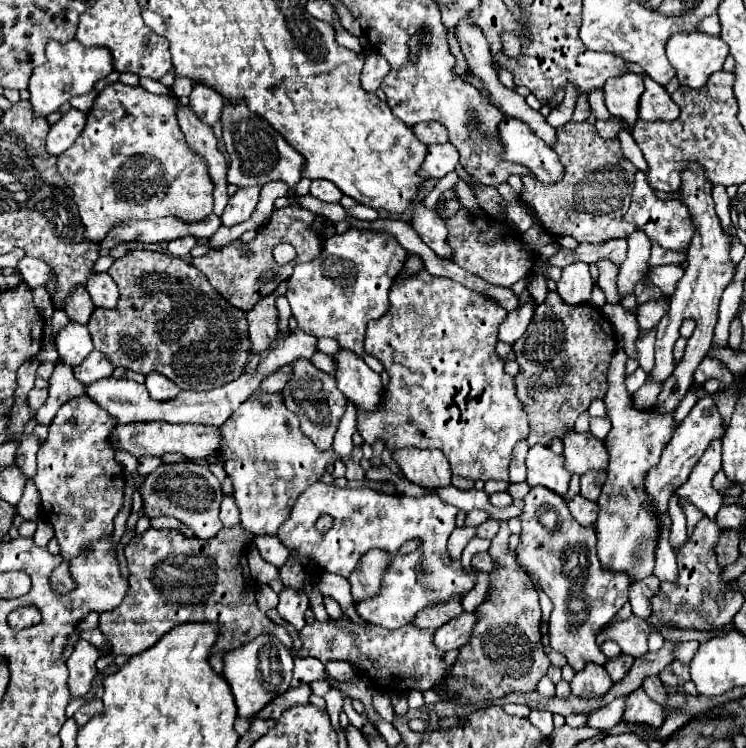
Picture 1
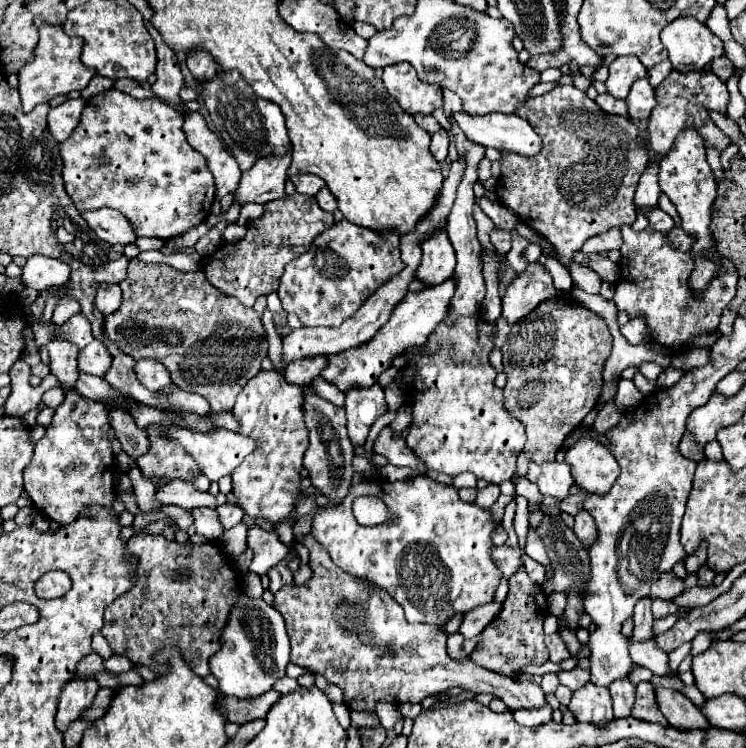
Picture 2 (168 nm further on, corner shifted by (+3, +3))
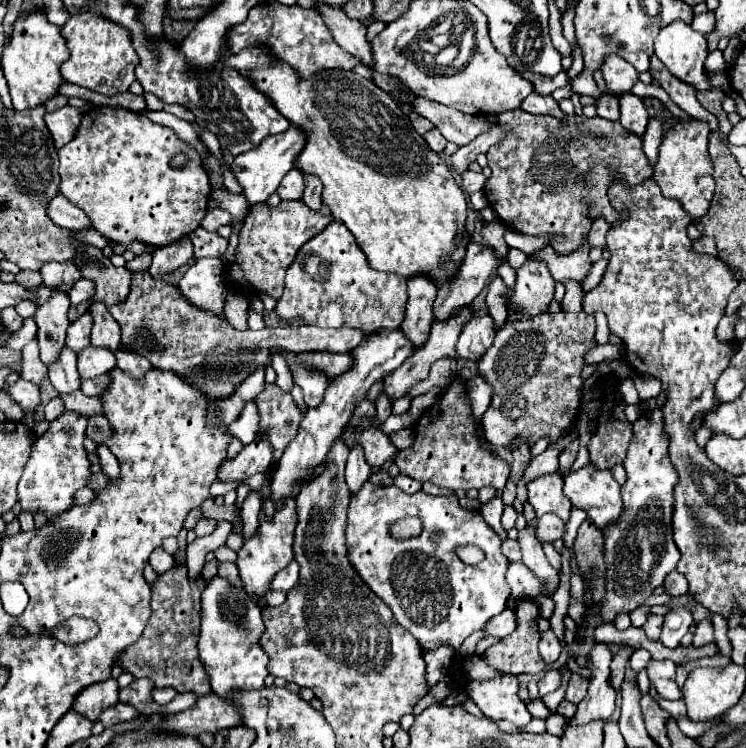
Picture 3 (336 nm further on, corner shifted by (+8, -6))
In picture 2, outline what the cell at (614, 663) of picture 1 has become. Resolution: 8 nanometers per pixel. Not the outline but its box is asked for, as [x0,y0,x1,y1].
[609,677,635,717]

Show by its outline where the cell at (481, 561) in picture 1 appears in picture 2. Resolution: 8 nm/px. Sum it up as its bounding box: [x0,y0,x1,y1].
[489,545,521,579]

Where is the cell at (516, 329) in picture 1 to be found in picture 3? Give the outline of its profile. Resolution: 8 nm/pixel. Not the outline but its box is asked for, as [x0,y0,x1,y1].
[510,258,556,316]

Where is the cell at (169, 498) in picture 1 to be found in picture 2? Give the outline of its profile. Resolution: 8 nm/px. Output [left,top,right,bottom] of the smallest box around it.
[191,509,223,541]

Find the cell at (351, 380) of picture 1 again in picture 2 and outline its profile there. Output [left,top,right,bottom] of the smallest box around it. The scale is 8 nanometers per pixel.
[345,385,385,445]

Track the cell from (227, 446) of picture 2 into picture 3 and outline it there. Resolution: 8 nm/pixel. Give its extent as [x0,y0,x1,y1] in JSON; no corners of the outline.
[218,440,274,482]

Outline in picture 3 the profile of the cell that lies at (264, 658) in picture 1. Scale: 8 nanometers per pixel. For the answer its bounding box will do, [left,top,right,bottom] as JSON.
[200,576,268,698]

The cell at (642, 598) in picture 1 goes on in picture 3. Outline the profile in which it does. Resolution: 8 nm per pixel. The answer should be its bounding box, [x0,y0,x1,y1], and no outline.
[608,646,632,690]

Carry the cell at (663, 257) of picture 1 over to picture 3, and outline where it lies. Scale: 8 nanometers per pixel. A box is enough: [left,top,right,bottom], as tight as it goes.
[694,236,716,256]

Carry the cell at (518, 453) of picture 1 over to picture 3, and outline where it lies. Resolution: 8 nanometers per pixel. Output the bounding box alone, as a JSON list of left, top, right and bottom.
[518,518,558,588]

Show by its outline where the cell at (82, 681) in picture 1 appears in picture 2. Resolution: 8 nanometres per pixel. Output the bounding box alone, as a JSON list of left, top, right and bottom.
[57,677,97,731]

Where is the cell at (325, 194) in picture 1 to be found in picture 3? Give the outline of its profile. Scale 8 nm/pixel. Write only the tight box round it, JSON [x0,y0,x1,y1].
[276,168,304,200]

